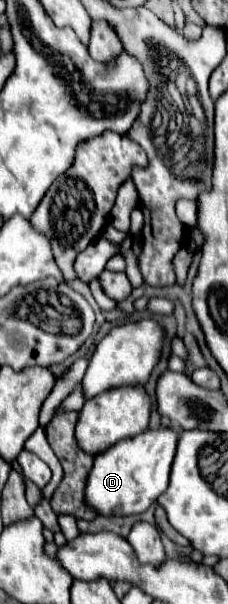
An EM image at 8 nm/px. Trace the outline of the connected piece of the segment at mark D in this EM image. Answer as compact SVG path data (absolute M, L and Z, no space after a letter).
M171 428L145 430L129 440L119 440L99 454L85 484L85 504L99 516L143 514L167 490L177 438L177 430Z

